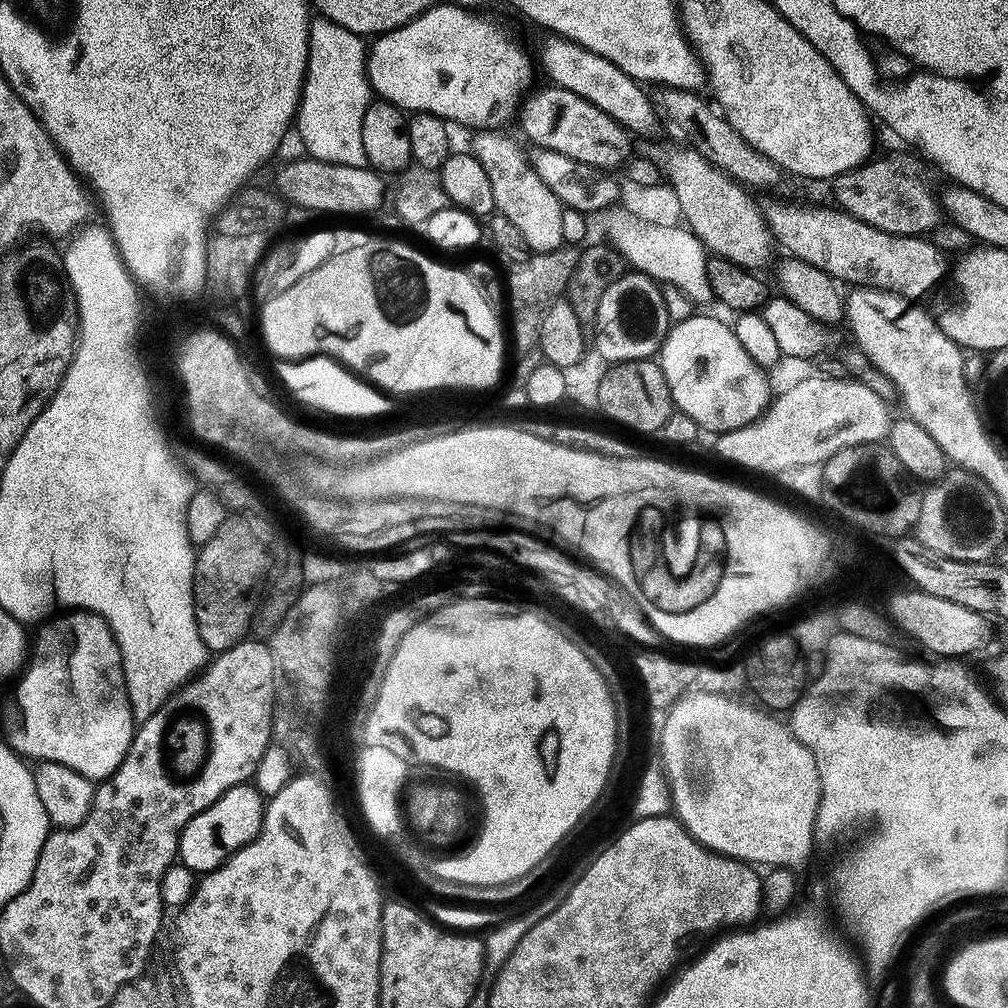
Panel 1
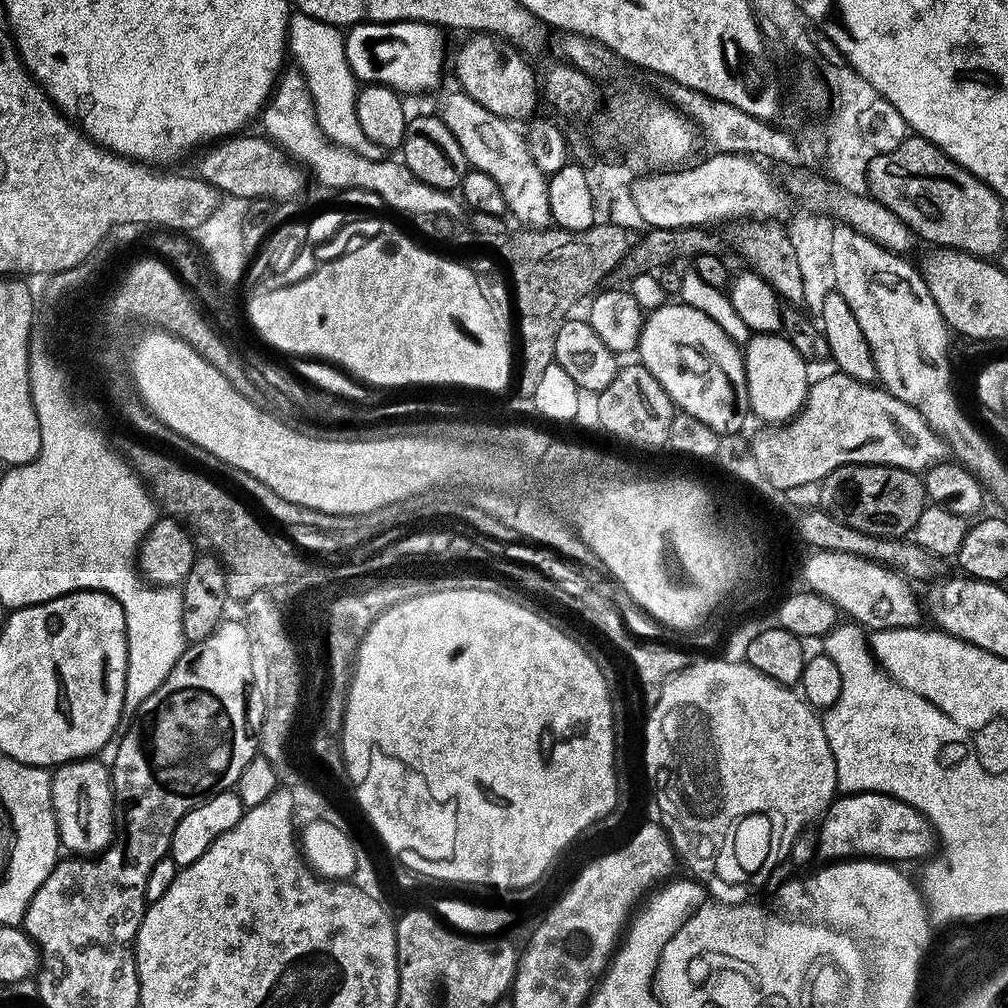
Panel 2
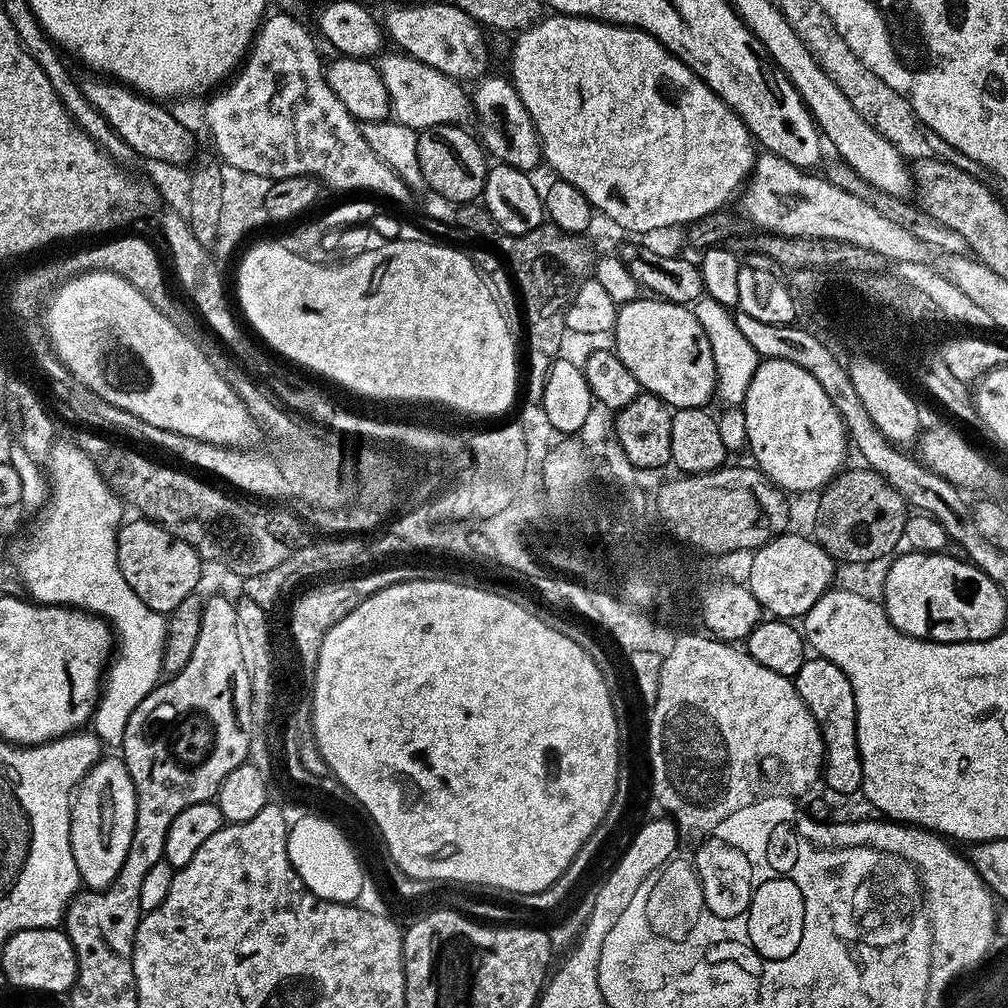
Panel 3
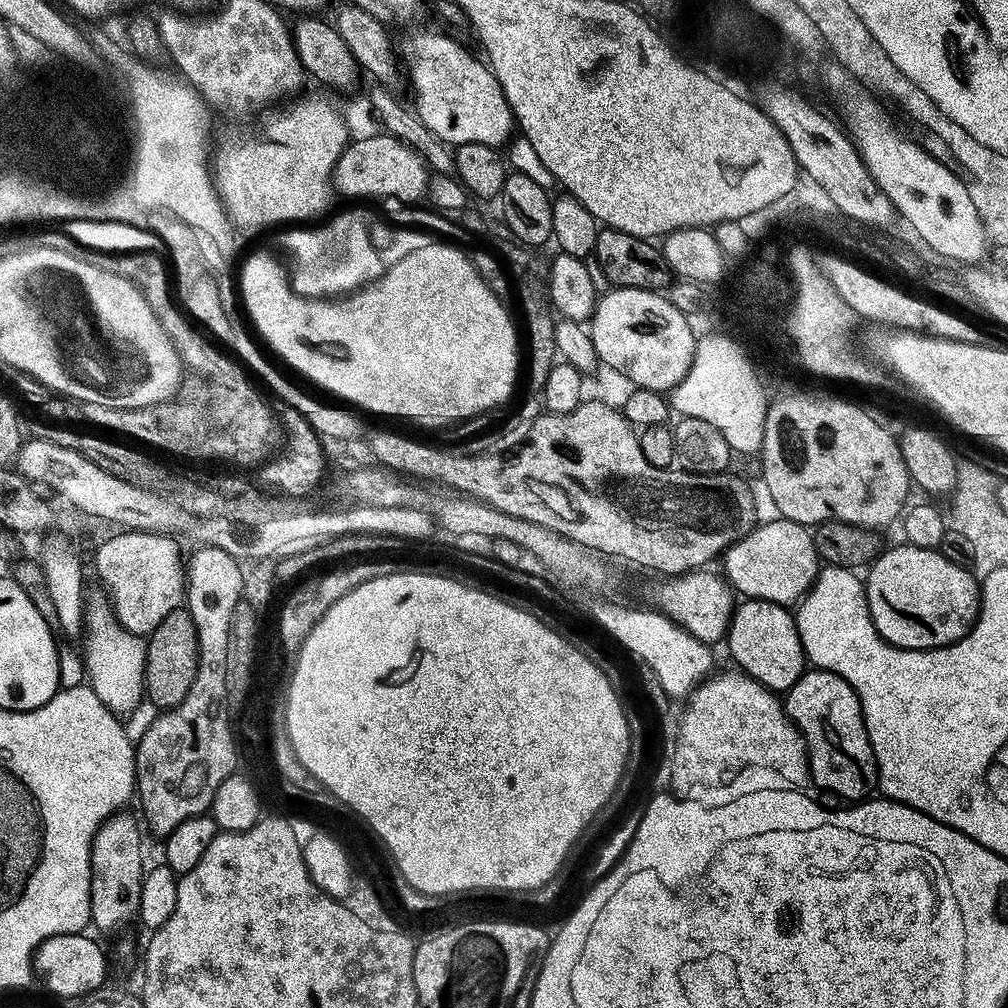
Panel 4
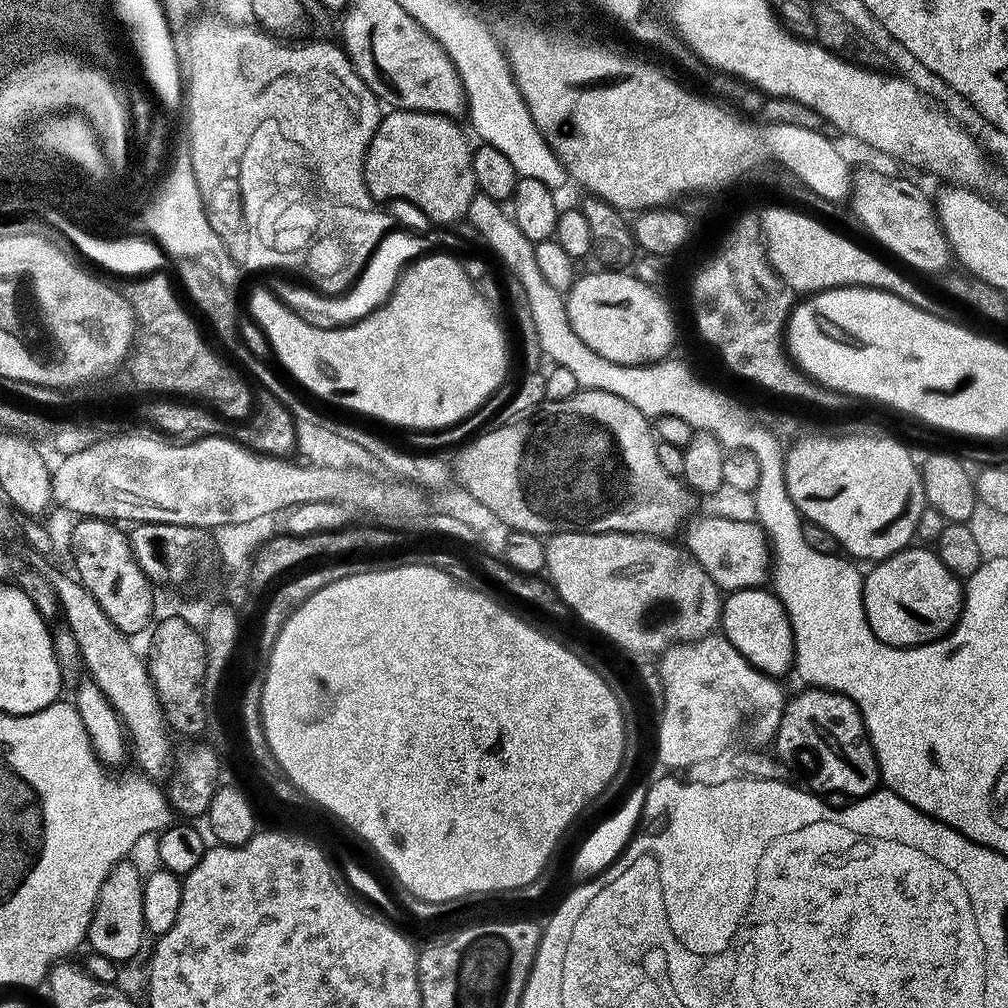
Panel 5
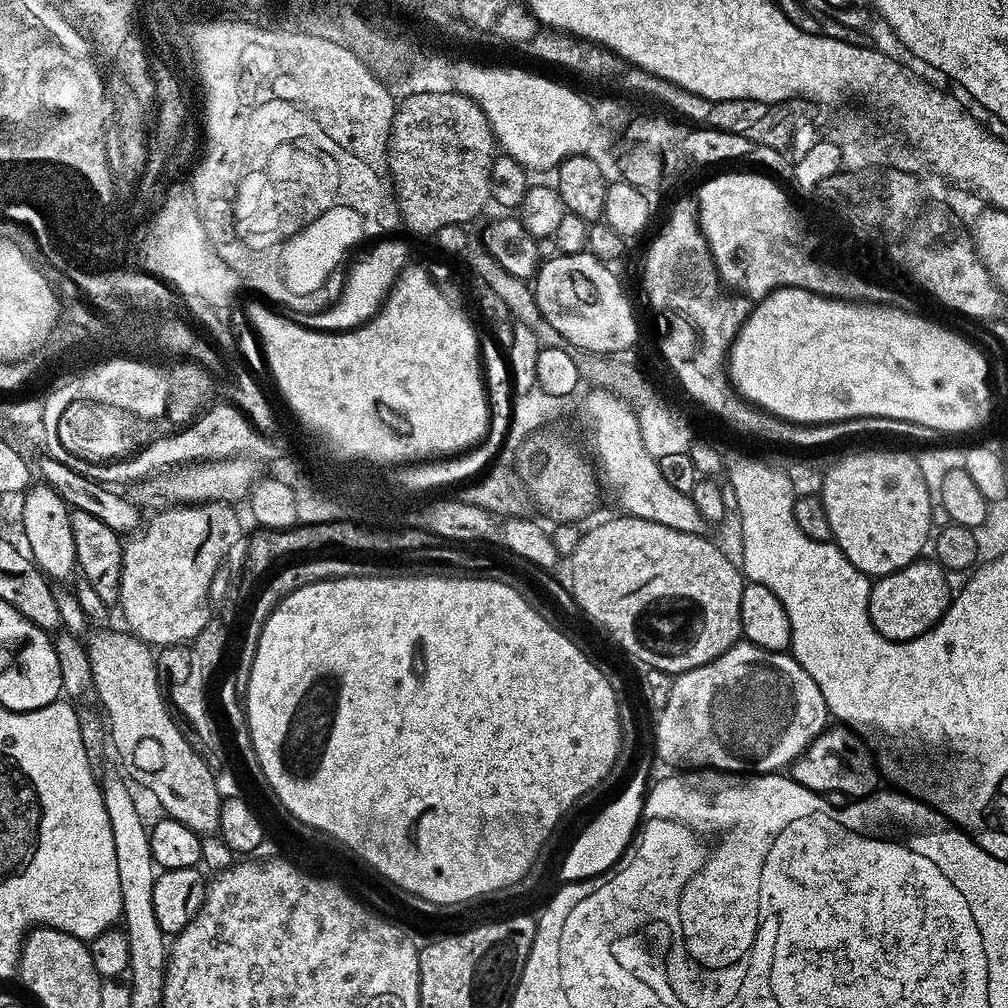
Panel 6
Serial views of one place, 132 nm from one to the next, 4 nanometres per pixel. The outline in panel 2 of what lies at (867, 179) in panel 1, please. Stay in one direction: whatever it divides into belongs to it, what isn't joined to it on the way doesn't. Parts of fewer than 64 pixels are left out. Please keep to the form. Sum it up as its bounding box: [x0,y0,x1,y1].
[867,134,1005,258]

